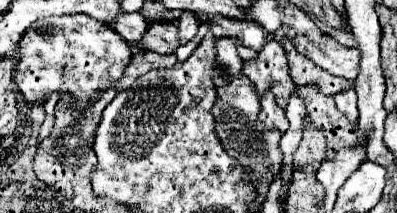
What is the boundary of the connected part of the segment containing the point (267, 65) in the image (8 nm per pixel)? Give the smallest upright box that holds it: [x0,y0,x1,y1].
[241,41,295,109]

